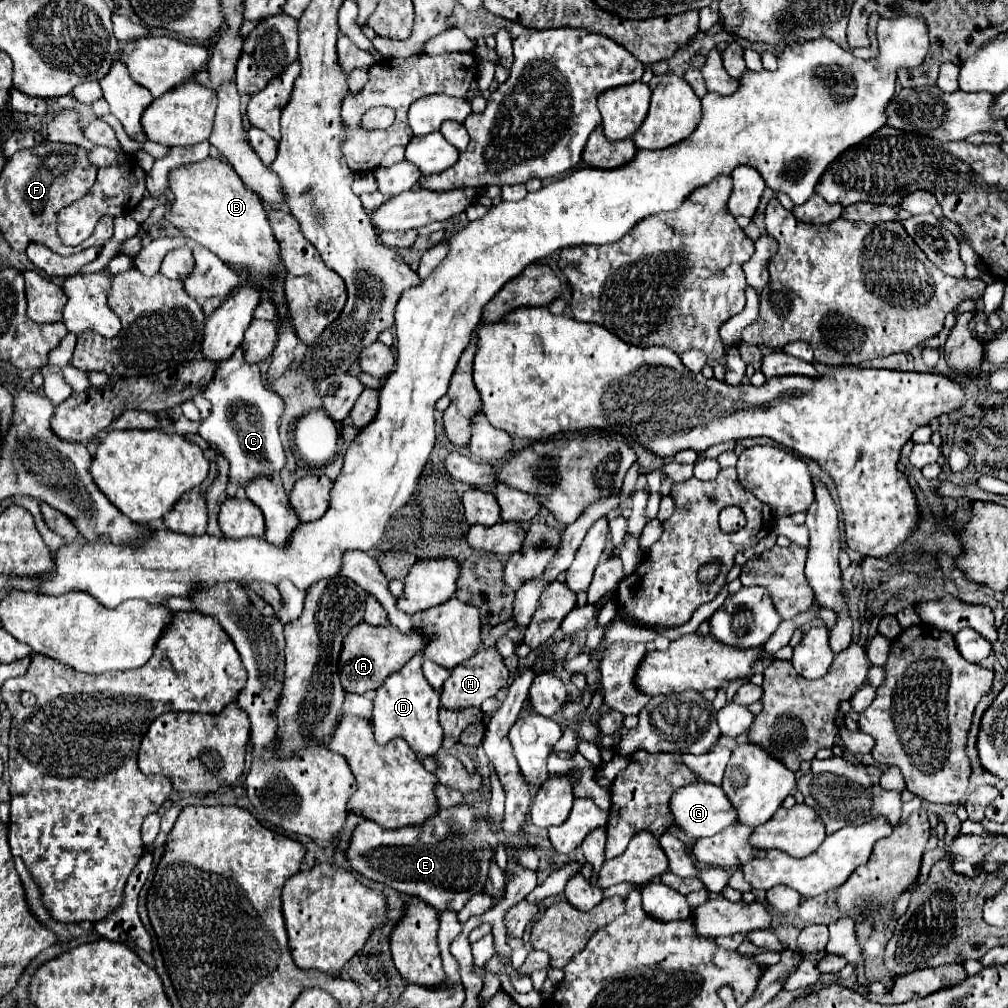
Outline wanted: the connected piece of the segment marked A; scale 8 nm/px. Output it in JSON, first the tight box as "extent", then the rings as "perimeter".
{"extent":[338,623,430,695],"perimeter":[[[360,623],[360,625],[352,627],[344,639],[340,665],[338,665],[338,675],[340,675],[340,683],[342,683],[344,691],[360,693],[360,695],[364,695],[368,691],[376,691],[386,681],[386,677],[400,671],[416,653],[420,653],[426,647],[428,641],[430,641],[430,637],[426,633],[422,633],[422,629],[418,629],[418,627],[414,627],[408,633],[404,633],[392,625],[374,627],[368,623]]]}

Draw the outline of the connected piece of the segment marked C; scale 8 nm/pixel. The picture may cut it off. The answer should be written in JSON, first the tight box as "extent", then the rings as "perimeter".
{"extent":[198,349,286,487],"perimeter":[[[236,349],[218,365],[204,397],[212,403],[212,413],[200,423],[198,433],[214,453],[230,463],[230,483],[244,487],[258,477],[272,477],[284,467],[286,457],[278,439],[278,421],[284,413],[284,401],[262,383],[258,365],[244,361],[242,349]]]}

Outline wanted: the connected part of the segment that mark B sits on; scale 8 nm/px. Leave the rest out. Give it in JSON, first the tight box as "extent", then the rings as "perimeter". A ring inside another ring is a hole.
{"extent":[164,157,288,317],"perimeter":[[[214,157],[180,165],[168,173],[168,187],[176,195],[176,201],[164,215],[164,221],[172,223],[184,237],[210,249],[232,267],[246,267],[250,279],[260,279],[262,285],[274,293],[274,303],[278,307],[276,317],[288,317],[282,287],[284,267],[278,241],[270,229],[258,195],[244,185],[232,165]]]}

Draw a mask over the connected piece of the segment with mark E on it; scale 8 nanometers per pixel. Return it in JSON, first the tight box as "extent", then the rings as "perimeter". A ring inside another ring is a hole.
{"extent":[346,807,498,911],"perimeter":[[[478,807],[442,809],[438,819],[430,819],[422,829],[386,831],[374,821],[362,821],[354,827],[346,859],[350,869],[366,879],[384,883],[400,893],[420,897],[430,907],[444,911],[460,911],[474,895],[484,889],[488,879],[488,863],[498,845]]]}

